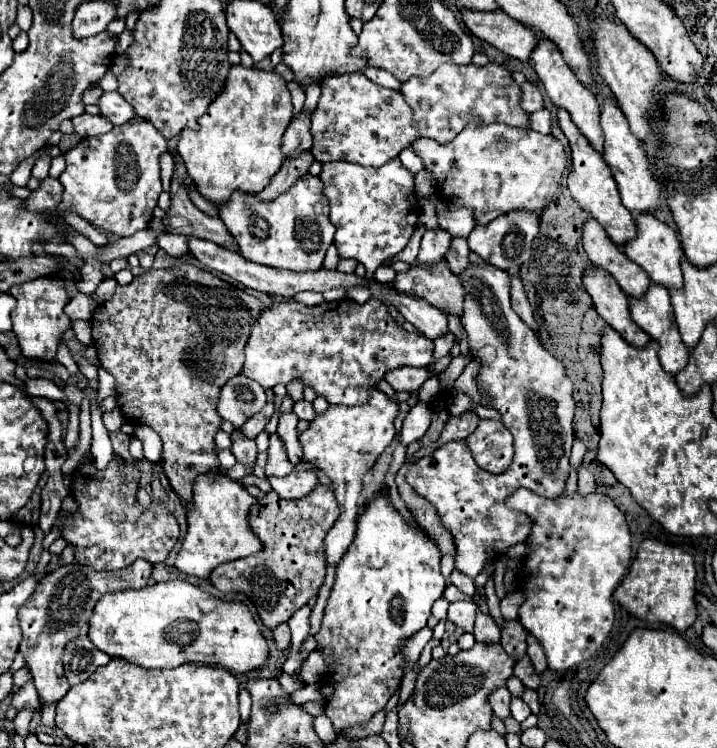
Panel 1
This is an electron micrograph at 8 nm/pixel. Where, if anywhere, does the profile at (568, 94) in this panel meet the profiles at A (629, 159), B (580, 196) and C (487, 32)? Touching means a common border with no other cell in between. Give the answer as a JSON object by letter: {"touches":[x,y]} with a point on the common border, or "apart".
{"A":{"touches":[601,127]},"B":{"touches":[580,131]},"C":{"touches":[534,49]}}

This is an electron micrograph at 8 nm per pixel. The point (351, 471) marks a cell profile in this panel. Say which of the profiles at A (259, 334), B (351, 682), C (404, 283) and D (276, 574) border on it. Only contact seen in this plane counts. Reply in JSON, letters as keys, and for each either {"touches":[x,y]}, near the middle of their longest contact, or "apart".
{"A":{"touches":[355,404]},"B":{"touches":[353,540]},"C":"apart","D":{"touches":[332,525]}}

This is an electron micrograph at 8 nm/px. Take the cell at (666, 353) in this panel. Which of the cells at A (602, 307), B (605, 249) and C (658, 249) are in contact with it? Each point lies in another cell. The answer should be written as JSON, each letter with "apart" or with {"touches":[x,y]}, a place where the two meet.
{"A":{"touches":[635,321]},"B":{"touches":[643,294]},"C":{"touches":[661,285]}}

